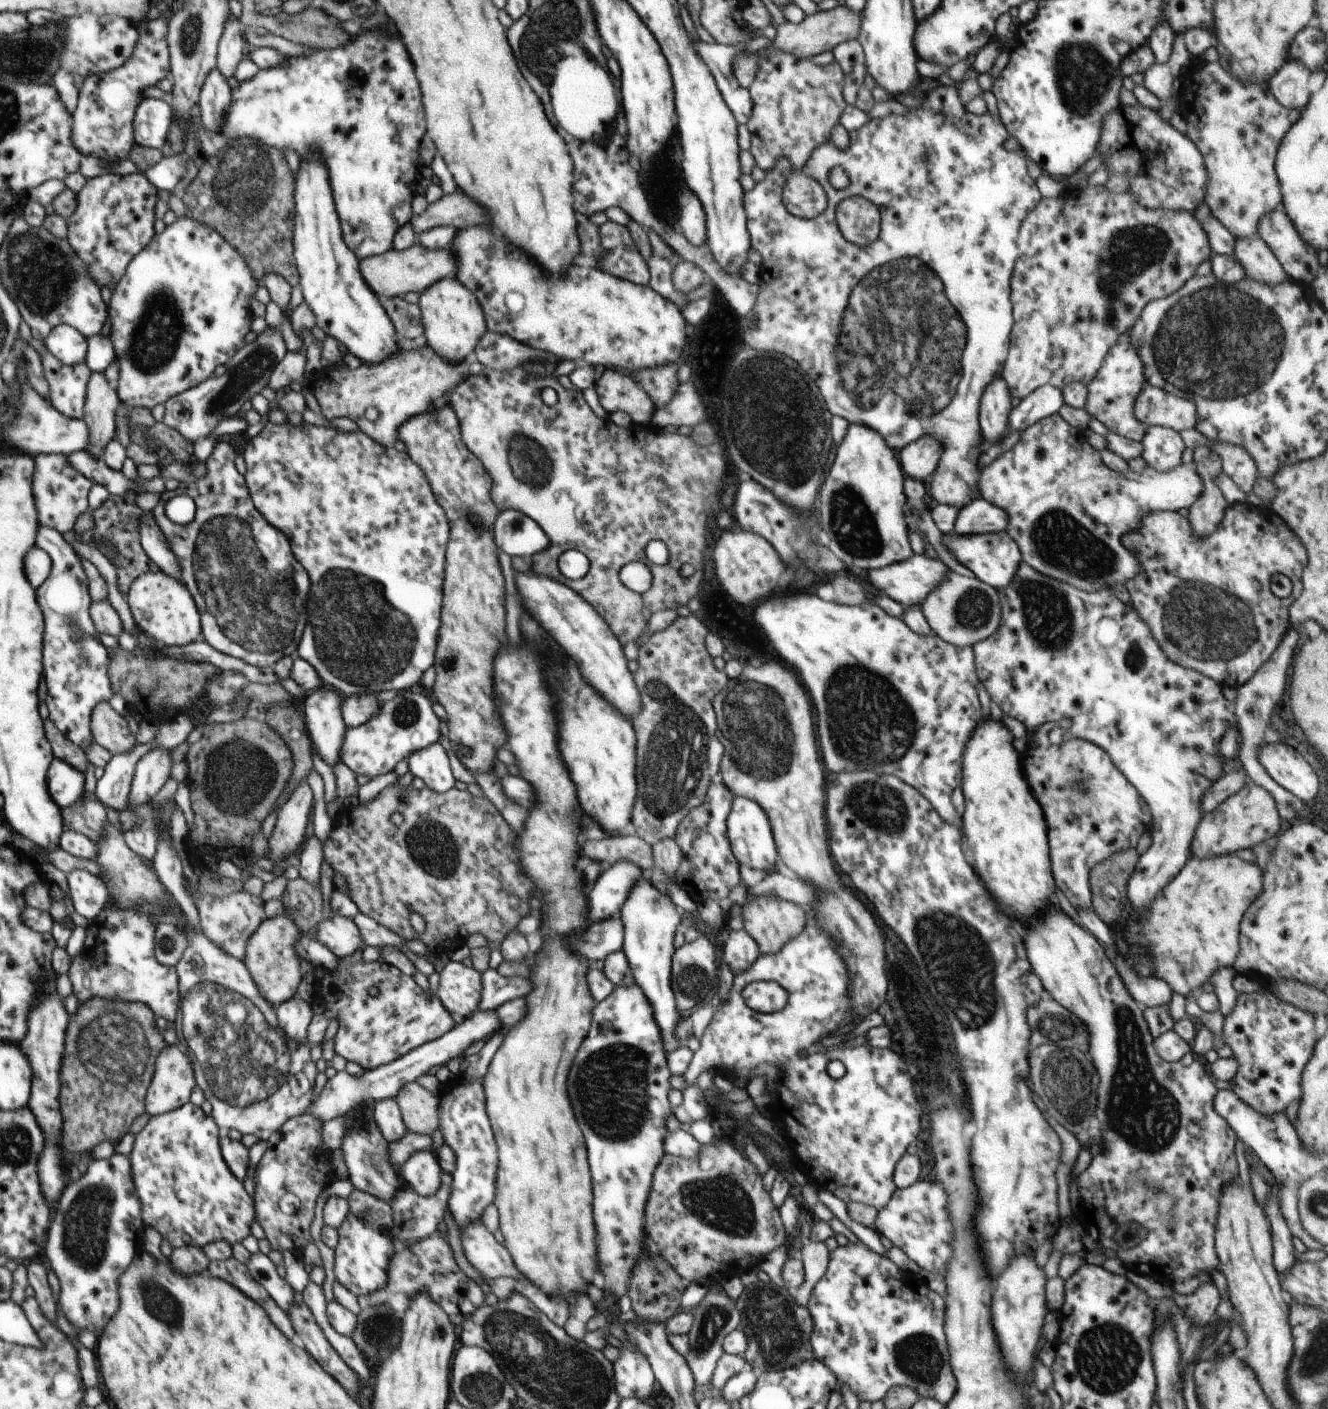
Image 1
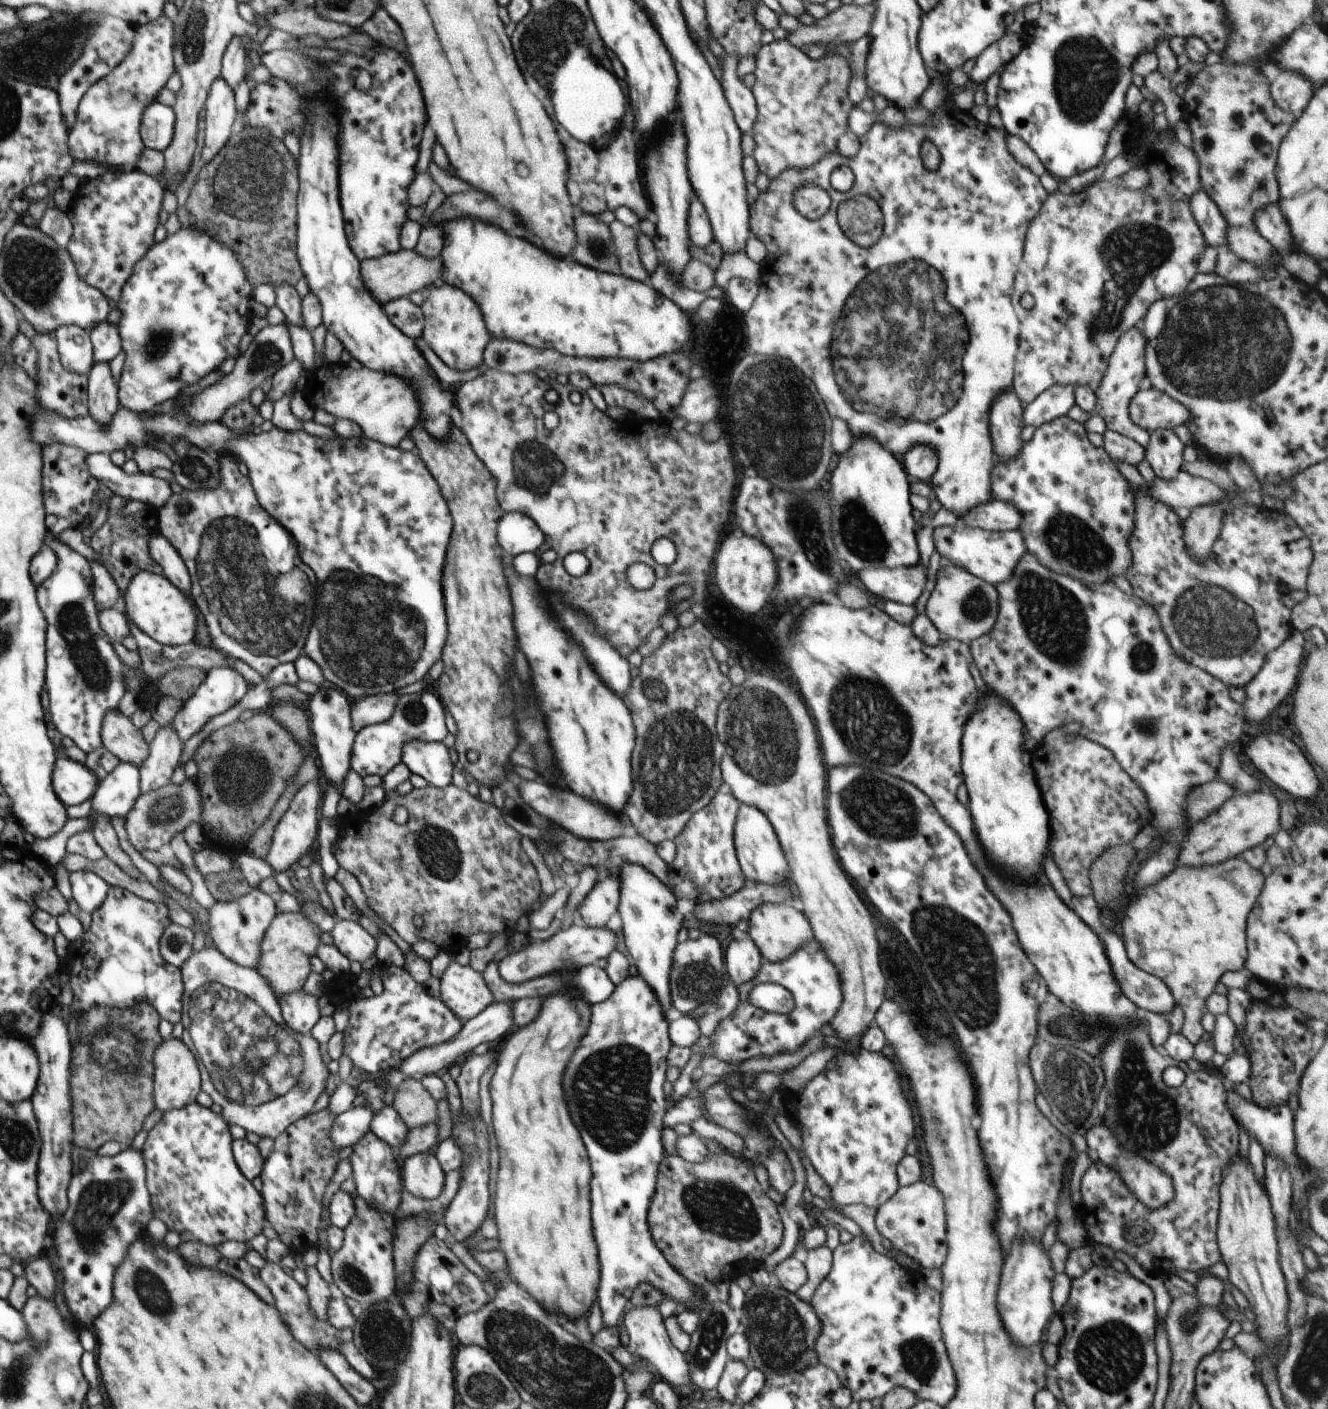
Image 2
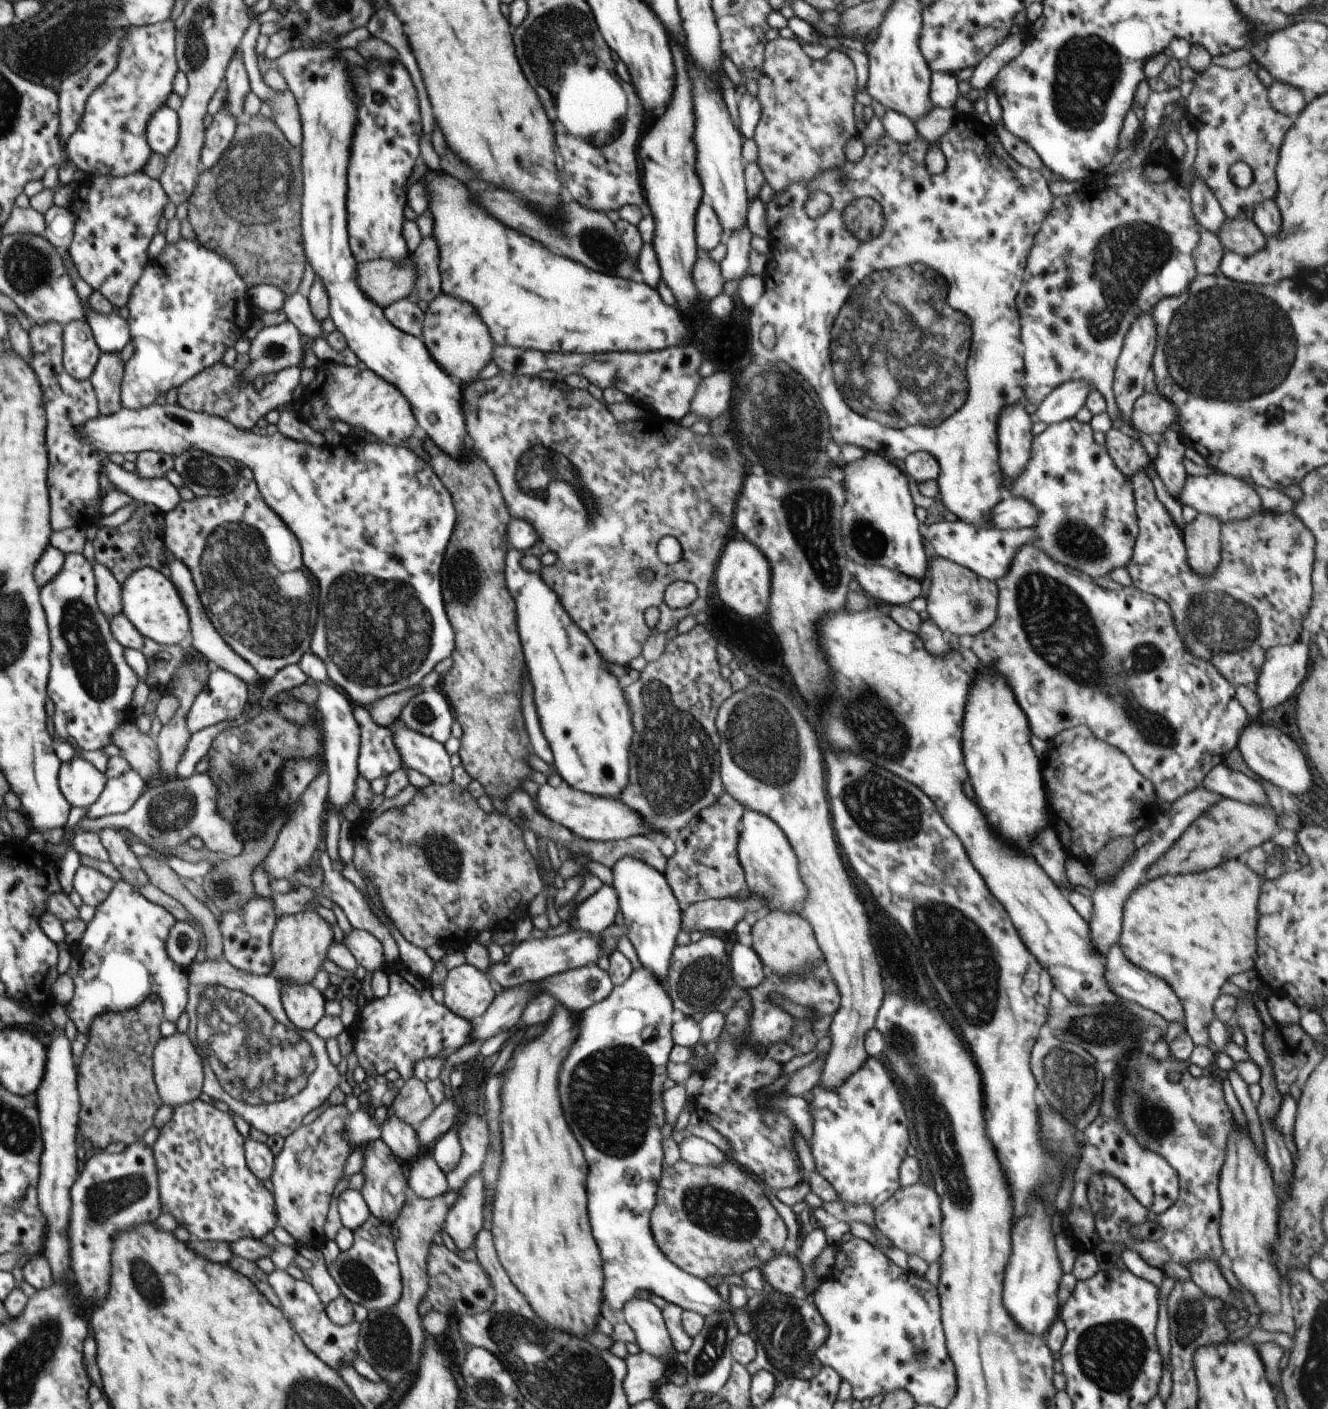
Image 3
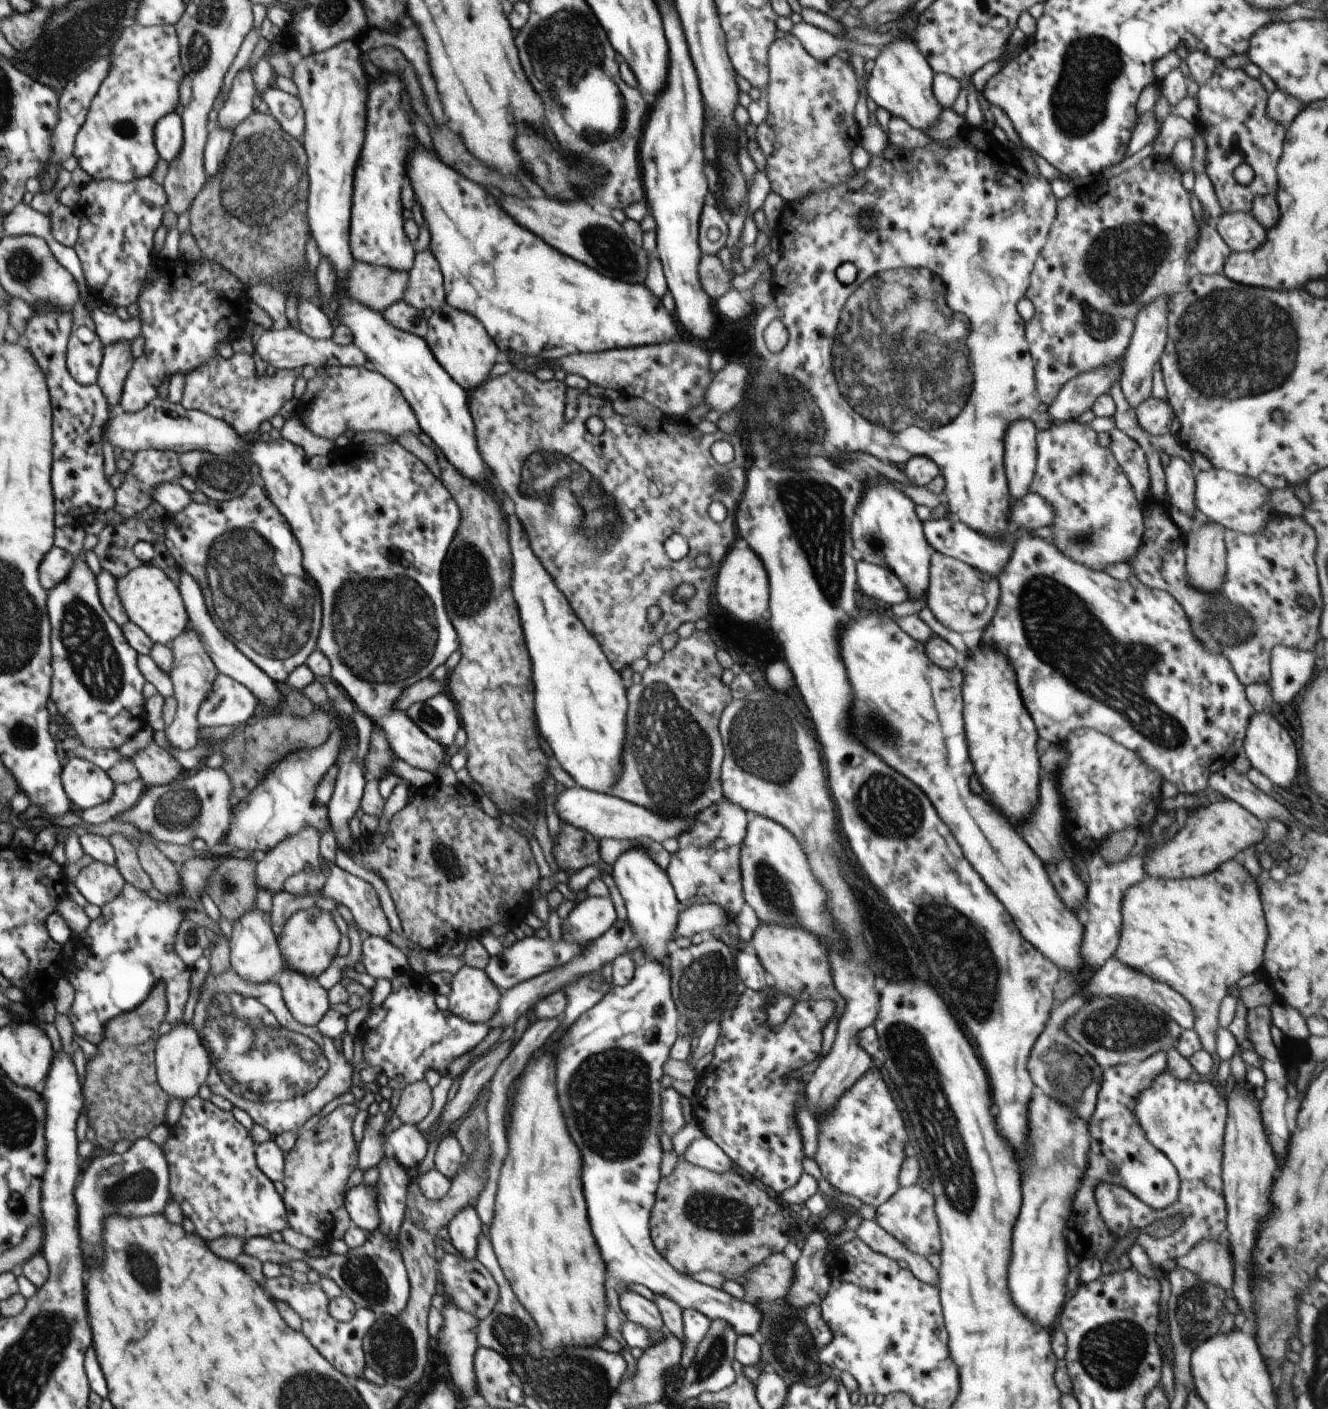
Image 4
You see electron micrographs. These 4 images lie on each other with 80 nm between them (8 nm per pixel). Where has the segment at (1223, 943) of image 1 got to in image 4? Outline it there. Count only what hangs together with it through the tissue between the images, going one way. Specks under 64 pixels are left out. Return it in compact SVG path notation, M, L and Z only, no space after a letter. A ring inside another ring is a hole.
M1230 859L1212 874L1200 878L1158 879L1148 876L1133 884L1124 893L1121 906L1122 930L1114 953L1121 963L1143 972L1154 981L1170 986L1192 1005L1195 1014L1194 1029L1208 1054L1216 1052L1218 1009L1228 990L1242 977L1256 973L1263 964L1265 946L1269 937L1261 893L1254 877L1241 865ZM1226 894L1240 900L1226 900ZM1224 896L1224 898L1222 898Z

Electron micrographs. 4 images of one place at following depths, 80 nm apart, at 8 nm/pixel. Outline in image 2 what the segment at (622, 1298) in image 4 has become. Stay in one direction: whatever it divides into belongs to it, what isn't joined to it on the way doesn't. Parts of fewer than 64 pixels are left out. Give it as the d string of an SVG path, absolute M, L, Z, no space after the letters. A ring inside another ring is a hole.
M632 1308L630 1312L624 1314L624 1326L630 1339L630 1344L626 1350L630 1354L640 1356L655 1373L656 1379L666 1382L675 1391L678 1387L692 1384L689 1366L686 1363L685 1354L679 1352L668 1337L664 1320L657 1308Z

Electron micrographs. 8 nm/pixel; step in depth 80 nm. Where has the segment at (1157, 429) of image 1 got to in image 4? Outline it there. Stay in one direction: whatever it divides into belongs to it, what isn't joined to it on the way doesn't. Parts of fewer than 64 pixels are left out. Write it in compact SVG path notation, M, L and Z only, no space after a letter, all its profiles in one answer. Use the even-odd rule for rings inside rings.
M1172 457L1164 469L1170 504L1182 510L1191 519L1198 512L1195 495L1195 478L1192 466L1181 457Z

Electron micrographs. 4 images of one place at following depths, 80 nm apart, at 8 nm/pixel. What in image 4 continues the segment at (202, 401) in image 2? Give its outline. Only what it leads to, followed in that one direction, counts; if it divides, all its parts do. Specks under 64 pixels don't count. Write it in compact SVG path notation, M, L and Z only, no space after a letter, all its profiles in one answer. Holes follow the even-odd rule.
M291 326L287 329L276 330L271 328L266 330L265 334L257 340L254 343L254 348L258 351L262 361L273 365L276 369L301 370L306 364L312 364L315 368L336 365L359 367L364 366L367 361L367 356L353 342L340 346L332 339L313 339L302 331L298 332Z

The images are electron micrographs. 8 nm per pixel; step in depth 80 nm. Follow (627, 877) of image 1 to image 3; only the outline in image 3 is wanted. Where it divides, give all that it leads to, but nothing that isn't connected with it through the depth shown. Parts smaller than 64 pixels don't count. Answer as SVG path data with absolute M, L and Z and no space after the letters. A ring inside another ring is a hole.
M604 885L576 906L568 920L570 930L600 935L614 923L618 912L619 900L615 888Z

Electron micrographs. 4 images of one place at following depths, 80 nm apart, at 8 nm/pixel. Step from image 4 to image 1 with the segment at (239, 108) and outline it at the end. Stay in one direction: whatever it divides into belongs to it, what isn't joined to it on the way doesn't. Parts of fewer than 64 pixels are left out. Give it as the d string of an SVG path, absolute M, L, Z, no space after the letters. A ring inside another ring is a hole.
M230 14L228 23L224 24L224 35L220 38L217 68L225 78L234 77L238 64L247 56L239 19Z

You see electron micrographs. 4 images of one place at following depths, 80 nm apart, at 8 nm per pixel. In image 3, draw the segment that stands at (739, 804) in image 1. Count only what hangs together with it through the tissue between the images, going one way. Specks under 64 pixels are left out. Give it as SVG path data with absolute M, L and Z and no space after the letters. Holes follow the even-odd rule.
M745 808L737 853L752 897L761 899L770 911L796 913L802 916L803 903L808 898L809 890L801 877L799 860L794 848L784 831L772 819Z

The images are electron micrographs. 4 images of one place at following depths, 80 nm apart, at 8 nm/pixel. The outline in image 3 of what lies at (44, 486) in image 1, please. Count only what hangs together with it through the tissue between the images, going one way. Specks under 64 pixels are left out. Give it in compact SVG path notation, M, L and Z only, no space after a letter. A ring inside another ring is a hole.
M58 322L34 324L28 331L32 348L31 367L39 376L46 410L46 448L48 450L47 488L50 490L50 528L62 531L66 528L86 530L92 524L92 516L100 514L100 484L98 472L102 455L88 450L79 439L72 437L76 428L88 420L99 418L99 400L90 380L76 380L63 367L63 336Z

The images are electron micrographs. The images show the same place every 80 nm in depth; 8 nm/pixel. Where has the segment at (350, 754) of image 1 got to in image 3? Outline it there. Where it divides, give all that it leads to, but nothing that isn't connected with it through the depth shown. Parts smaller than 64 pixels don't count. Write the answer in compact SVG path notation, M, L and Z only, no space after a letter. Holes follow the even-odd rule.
M426 689L416 694L400 712L400 724L408 730L445 744L452 737L452 722L455 721L452 708L440 689ZM356 707L354 716L360 730L359 776L372 781L400 769L403 763L394 744L394 730L378 726L364 707Z

